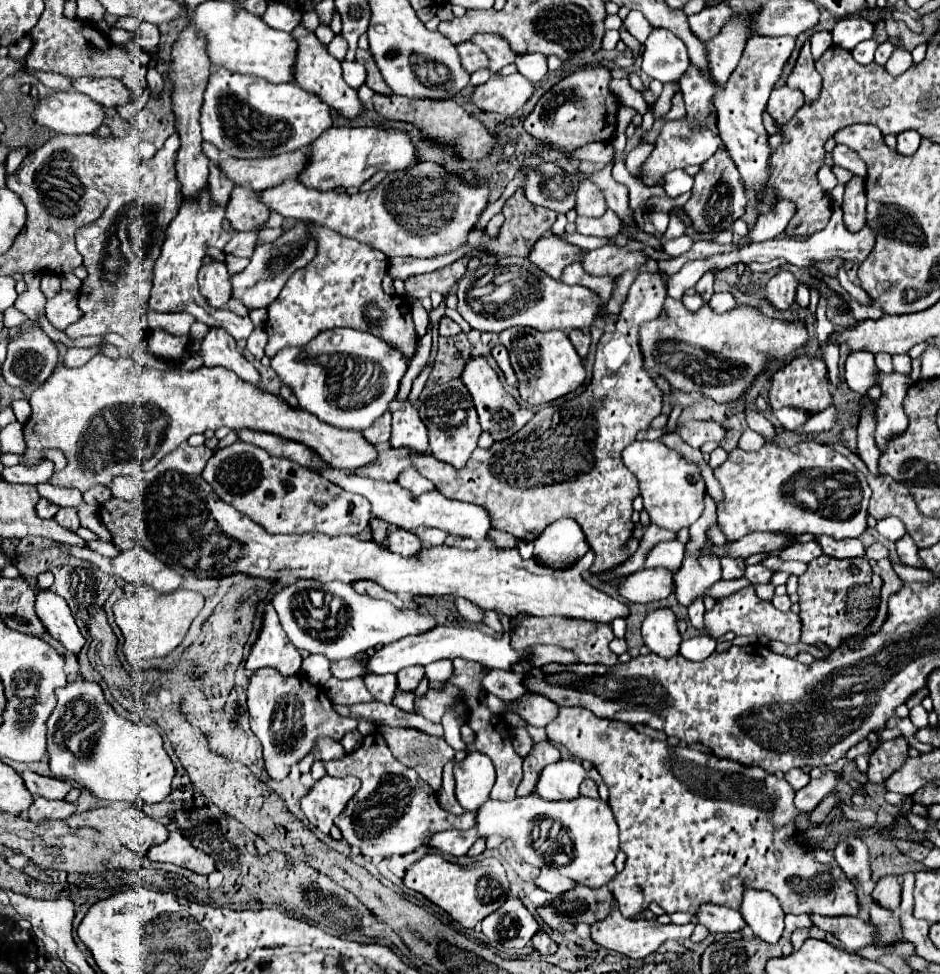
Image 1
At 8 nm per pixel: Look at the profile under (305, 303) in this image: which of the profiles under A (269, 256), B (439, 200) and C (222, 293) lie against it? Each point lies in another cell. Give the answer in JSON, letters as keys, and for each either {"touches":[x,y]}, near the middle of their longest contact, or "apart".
{"A":{"touches":[299,268]},"B":{"touches":[351,238]},"C":"apart"}

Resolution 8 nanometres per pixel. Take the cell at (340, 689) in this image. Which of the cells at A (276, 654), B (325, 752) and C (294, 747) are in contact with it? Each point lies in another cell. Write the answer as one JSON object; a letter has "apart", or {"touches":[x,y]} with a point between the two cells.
{"A":"apart","B":"apart","C":{"touches":[327,696]}}

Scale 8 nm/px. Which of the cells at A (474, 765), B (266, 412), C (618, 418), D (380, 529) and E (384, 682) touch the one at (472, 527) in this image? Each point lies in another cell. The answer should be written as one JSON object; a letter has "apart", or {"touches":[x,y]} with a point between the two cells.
{"A":"apart","B":{"touches":[341,469]},"C":{"touches":[467,502]},"D":{"touches":[381,520]},"E":"apart"}

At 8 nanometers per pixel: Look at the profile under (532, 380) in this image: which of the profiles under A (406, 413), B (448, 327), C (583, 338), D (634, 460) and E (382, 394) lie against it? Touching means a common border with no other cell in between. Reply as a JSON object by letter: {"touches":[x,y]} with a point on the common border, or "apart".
{"A":"apart","B":"apart","C":{"touches":[573,346]},"D":"apart","E":"apart"}

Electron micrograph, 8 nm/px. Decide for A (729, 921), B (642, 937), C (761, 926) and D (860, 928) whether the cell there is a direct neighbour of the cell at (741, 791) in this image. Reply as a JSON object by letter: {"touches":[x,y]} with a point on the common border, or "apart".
{"A":{"touches":[715,904]},"B":{"touches":[621,912]},"C":{"touches":[766,891]},"D":{"touches":[834,916]}}

